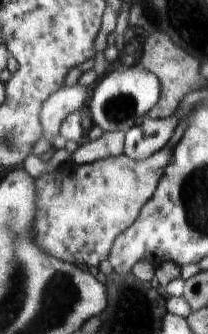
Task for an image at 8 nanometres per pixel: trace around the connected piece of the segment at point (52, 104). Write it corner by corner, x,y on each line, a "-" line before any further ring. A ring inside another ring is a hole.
76,83
69,87
62,87
45,103
42,109
42,122
45,128
45,138
52,142
58,134
68,116
76,111
85,110
90,100
90,91
82,84

